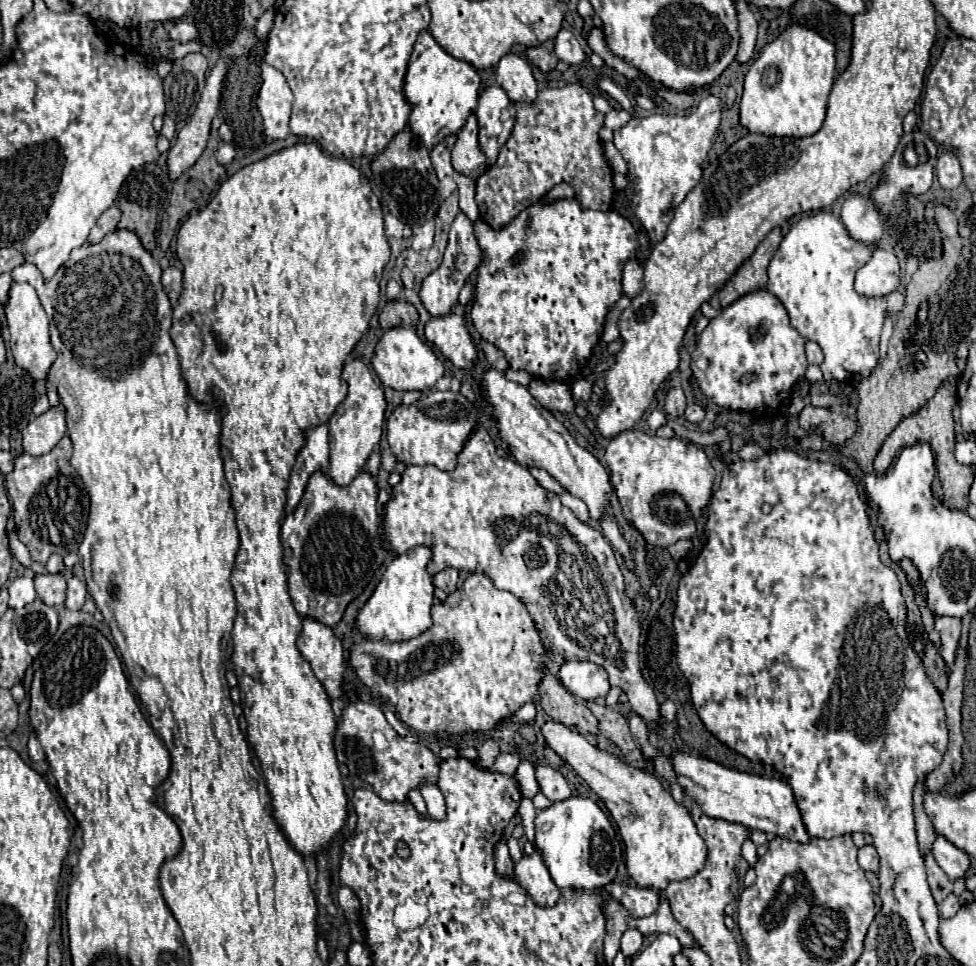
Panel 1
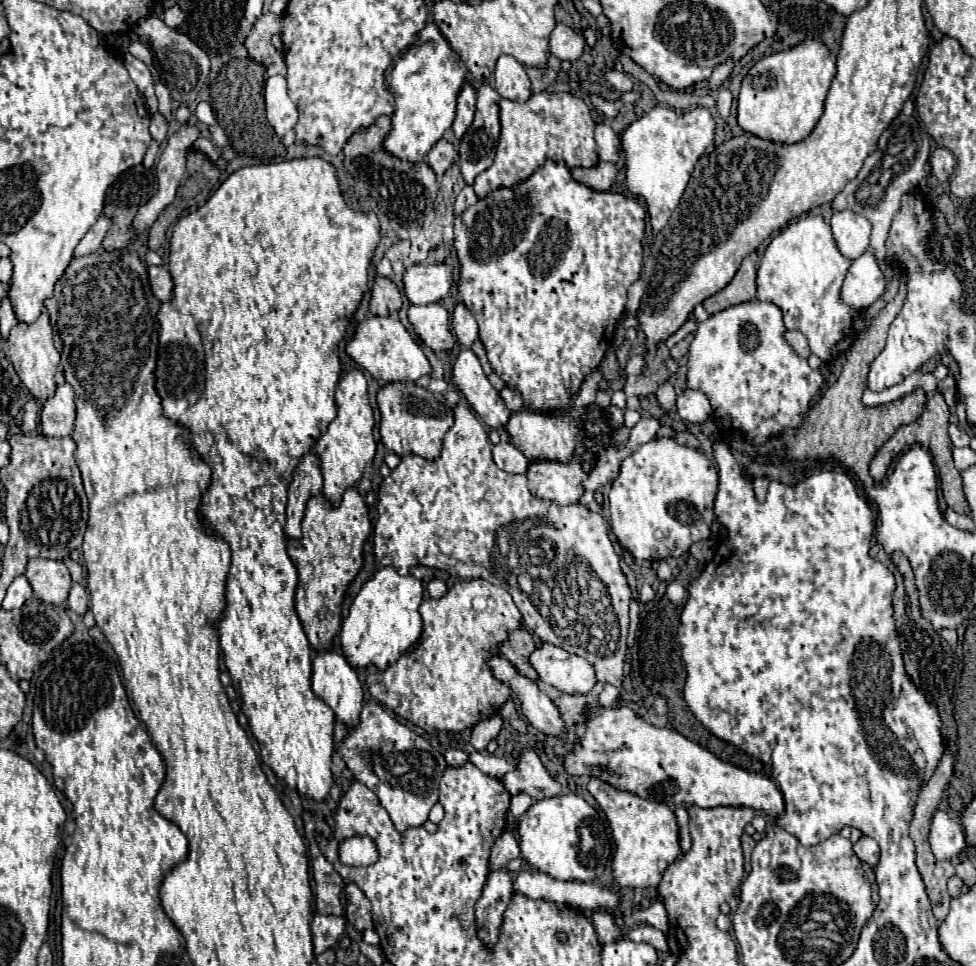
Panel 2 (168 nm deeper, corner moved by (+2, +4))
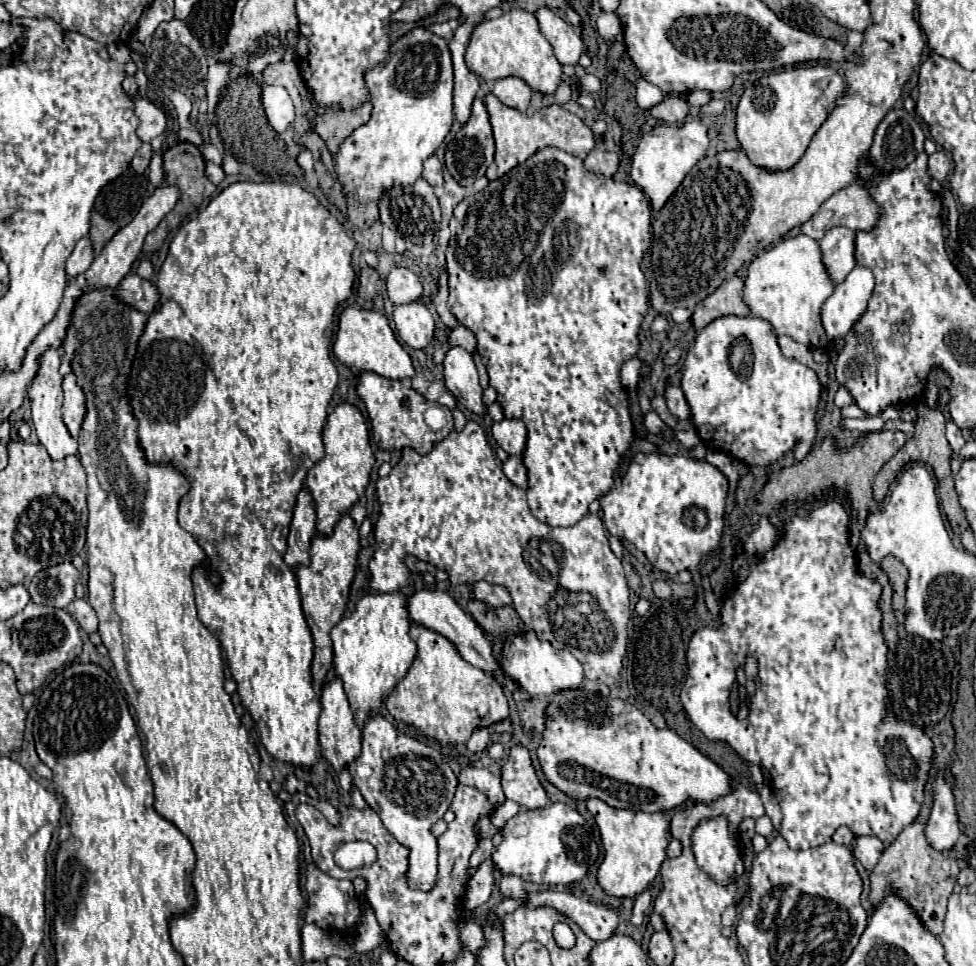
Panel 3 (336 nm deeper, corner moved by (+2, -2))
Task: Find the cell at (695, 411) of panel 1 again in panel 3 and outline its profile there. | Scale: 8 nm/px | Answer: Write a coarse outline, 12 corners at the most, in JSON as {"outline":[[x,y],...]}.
{"outline":[[669,385],[665,401],[673,417],[689,419],[689,405],[681,387]]}

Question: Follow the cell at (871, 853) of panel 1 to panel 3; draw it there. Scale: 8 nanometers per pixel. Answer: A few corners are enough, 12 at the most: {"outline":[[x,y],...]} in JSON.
{"outline":[[855,837],[853,853],[867,871],[885,847],[877,837]]}

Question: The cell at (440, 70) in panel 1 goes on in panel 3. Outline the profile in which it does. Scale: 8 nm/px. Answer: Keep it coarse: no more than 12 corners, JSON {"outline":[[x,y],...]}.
{"outline":[[411,29],[365,71],[333,155],[355,227],[413,185],[453,123],[447,41]]}

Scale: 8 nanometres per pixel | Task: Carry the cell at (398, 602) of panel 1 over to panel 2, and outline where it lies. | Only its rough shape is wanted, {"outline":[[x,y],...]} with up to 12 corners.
{"outline":[[393,565],[361,587],[341,625],[353,667],[419,641],[423,585]]}

